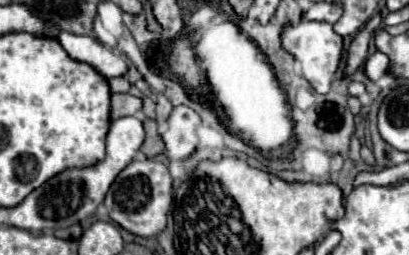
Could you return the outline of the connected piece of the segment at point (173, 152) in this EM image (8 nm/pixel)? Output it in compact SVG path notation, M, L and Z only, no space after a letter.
M175 106L173 114L169 116L169 130L163 134L165 154L171 160L185 160L197 148L197 126L201 118L189 106Z

